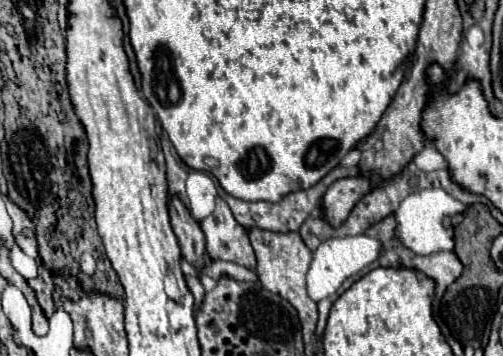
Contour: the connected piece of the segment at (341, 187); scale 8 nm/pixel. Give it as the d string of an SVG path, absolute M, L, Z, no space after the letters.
M348 176L348 178L336 180L322 198L322 206L326 208L324 216L328 218L328 222L332 226L342 224L346 220L346 216L350 214L350 210L354 208L354 204L366 192L370 192L370 188L372 188L372 184L364 176Z

